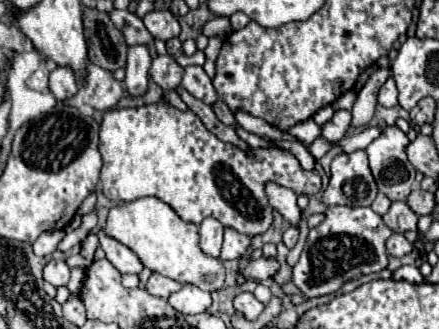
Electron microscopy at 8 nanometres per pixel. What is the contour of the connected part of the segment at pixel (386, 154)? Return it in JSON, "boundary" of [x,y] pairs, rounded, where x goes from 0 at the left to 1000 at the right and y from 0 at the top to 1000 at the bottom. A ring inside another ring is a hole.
{"boundary":[[[882,383],[831,450],[859,571],[886,608],[923,608],[945,559],[950,517],[927,486],[927,438],[932,419],[904,383]]]}

